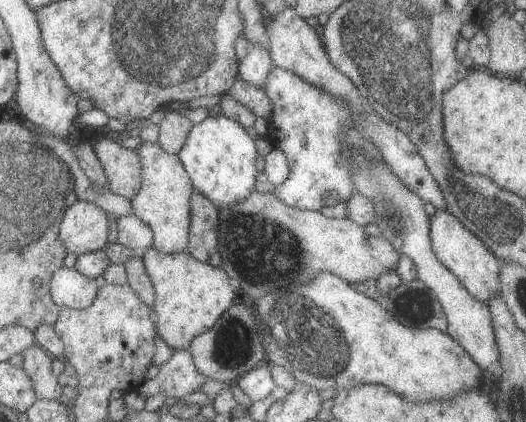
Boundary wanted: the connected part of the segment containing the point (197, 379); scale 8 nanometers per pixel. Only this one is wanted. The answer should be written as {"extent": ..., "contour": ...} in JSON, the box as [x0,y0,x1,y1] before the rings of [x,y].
{"extent":[155,349,210,398],"contour":[[[190,349],[177,350],[172,358],[159,368],[160,373],[155,380],[168,397],[185,398],[185,395],[197,392],[210,381],[209,377],[205,377],[197,369]]]}

